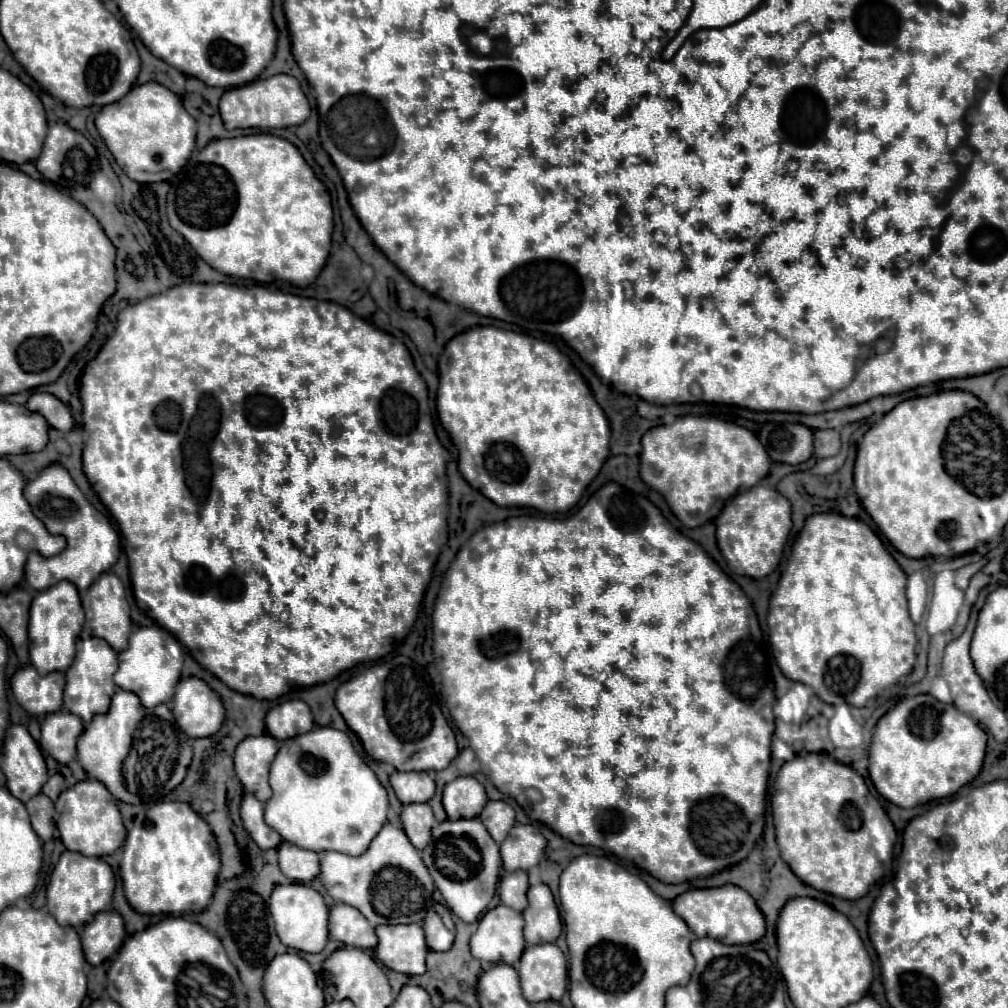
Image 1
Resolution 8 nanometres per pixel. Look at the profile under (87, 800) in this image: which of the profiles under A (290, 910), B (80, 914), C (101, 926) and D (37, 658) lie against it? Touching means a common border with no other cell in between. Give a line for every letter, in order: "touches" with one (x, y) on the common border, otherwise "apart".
A: apart
B: touches (82, 853)
C: apart
D: apart

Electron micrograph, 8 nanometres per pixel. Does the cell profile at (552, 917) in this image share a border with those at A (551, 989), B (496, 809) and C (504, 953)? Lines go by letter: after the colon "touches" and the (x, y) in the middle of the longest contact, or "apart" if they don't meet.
A: touches (540, 943)
B: apart
C: touches (523, 928)

